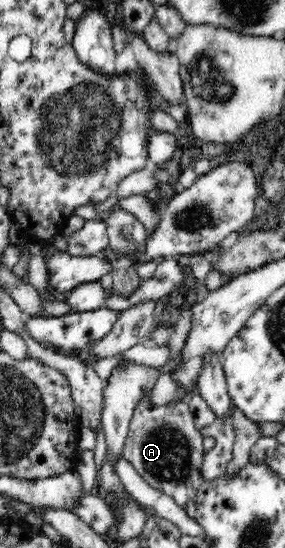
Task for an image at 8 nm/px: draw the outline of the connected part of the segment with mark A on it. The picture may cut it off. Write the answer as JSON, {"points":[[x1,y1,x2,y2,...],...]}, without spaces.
{"points":[[145,392,135,409,122,456,131,462,146,484,169,494,175,503,185,507,187,500,195,498,204,483,201,477,204,437,198,433,193,414,185,401,152,408,147,402,149,393]]}

